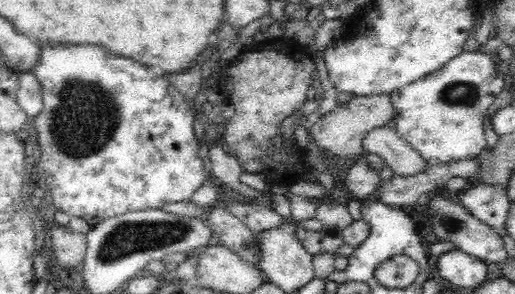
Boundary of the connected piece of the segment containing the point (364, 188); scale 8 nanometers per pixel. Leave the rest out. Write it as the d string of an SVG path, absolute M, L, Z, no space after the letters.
M363 159L350 167L342 182L344 188L350 192L350 195L360 201L377 192L381 185L384 184L381 180L381 172L374 170Z

